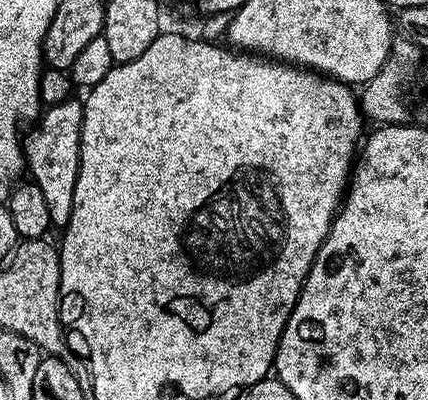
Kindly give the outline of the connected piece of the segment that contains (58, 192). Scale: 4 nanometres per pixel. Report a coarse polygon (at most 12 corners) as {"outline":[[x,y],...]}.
{"outline":[[83,100],[46,107],[22,150],[50,222],[72,217]]}

